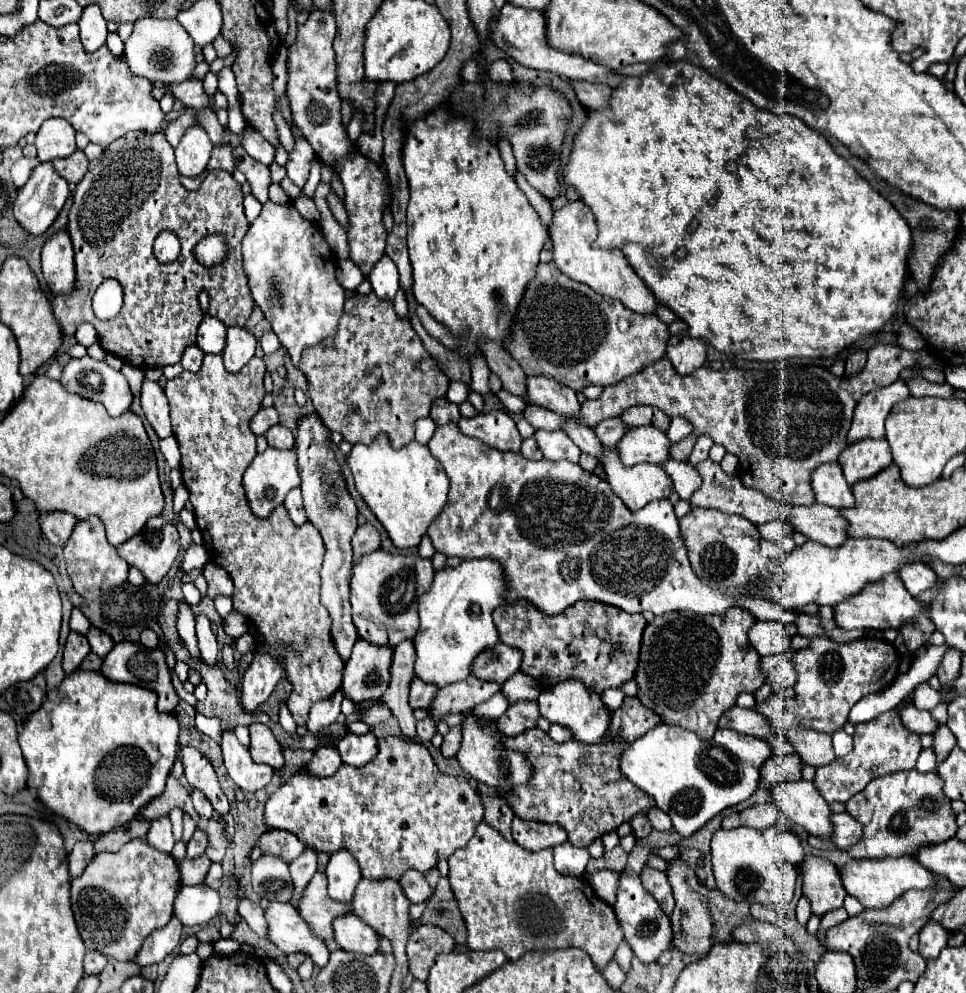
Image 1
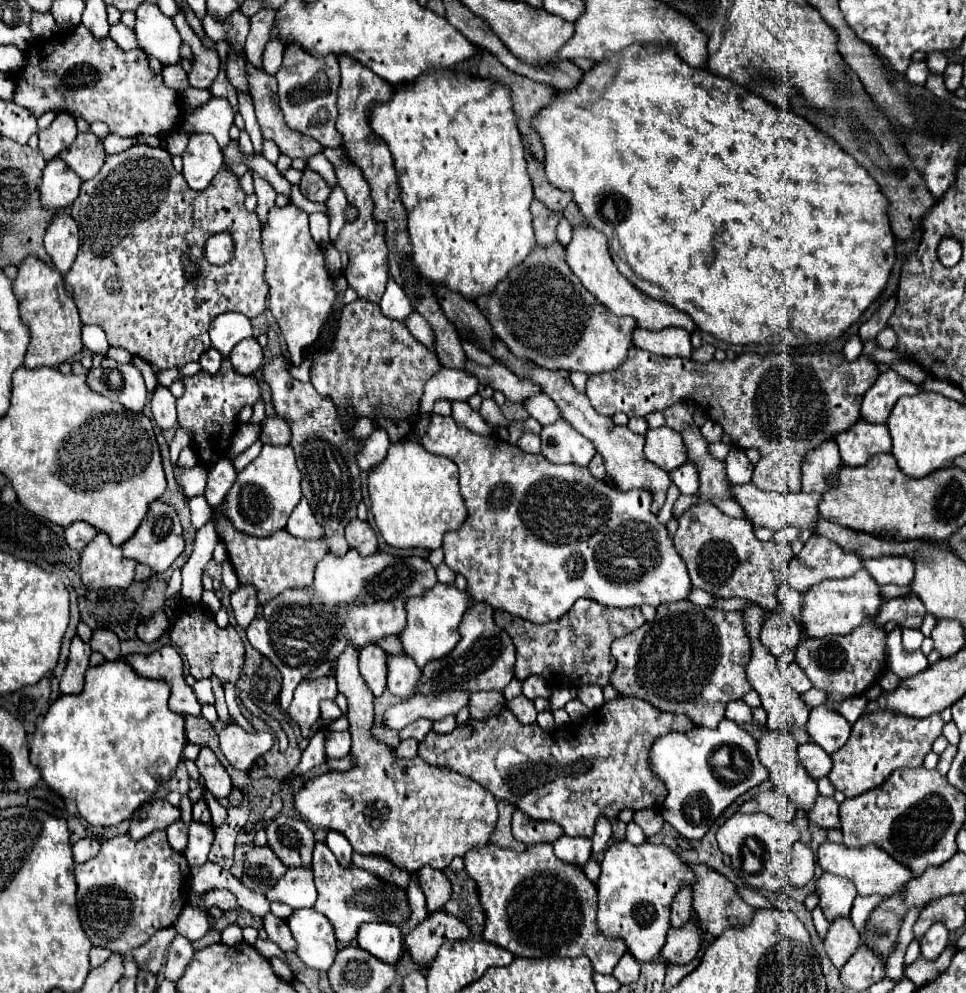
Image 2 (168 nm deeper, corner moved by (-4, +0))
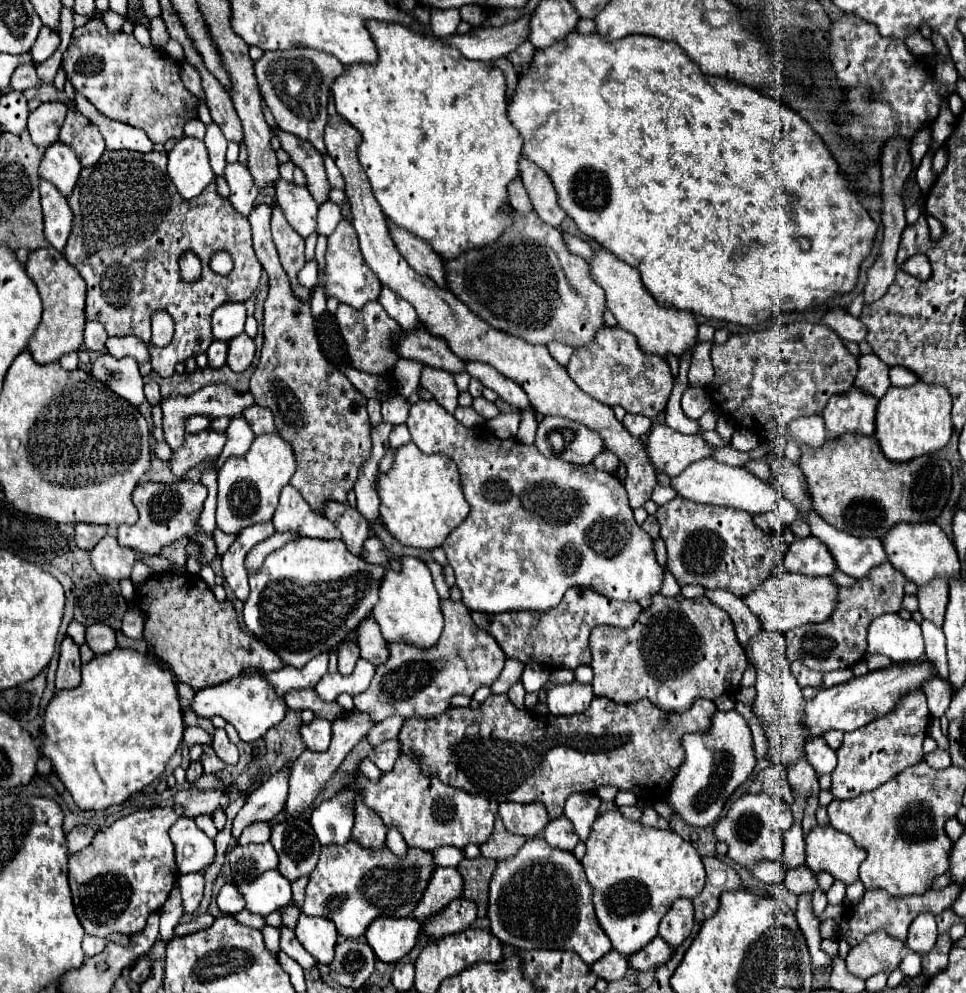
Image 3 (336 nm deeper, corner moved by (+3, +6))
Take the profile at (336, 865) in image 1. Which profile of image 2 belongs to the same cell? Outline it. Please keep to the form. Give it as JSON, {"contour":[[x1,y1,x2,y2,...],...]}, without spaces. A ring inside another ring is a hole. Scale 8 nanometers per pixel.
{"contour":[[327,831,325,845,331,849,331,853,337,857,337,861,339,861,343,867,349,867,353,847,351,847,349,841,345,839,345,835,341,835,339,831]]}

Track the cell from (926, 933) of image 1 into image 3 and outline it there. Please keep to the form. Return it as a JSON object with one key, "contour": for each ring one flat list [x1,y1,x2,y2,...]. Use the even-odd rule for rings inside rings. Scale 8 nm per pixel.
{"contour":[[924,913,924,915,918,915,918,917,912,921,906,945,908,945,912,951,916,951,916,953,922,955,922,953,928,953,928,951,934,947,936,937,938,937,938,931,936,931,934,915]]}

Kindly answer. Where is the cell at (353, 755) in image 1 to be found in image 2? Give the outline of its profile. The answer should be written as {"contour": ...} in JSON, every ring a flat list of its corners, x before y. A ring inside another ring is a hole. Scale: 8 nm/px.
{"contour":[[329,733,325,739,325,757,327,759,341,759,351,751,351,733]]}

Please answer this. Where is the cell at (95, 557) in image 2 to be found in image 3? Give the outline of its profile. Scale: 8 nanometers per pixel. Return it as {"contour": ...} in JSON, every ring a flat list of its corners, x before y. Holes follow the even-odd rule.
{"contour":[[114,535,102,537,96,547,90,551,92,567,106,579,128,579,132,565,136,561,136,553,132,549,126,549,118,545]]}

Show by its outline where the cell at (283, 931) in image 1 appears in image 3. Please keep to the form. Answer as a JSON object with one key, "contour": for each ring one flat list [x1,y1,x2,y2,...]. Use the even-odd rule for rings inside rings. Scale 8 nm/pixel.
{"contour":[[300,913,300,919,294,927,294,933,302,947,318,961,330,965,334,959,334,945,338,939,338,933,334,925,324,917,310,917]]}

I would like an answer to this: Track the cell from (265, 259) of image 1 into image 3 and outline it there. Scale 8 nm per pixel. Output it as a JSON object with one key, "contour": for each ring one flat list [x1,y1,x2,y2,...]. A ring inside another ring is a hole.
{"contour":[[276,205,274,213,272,213,272,237,280,255,280,263,290,279,290,287,294,291,294,295,302,301,302,303,310,303,312,299,312,289,304,287,298,281,298,273,306,263,304,257,304,239,288,225,282,209]]}

